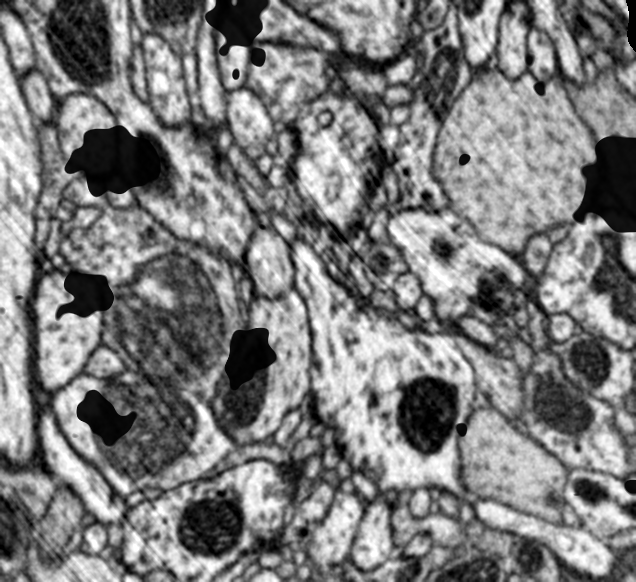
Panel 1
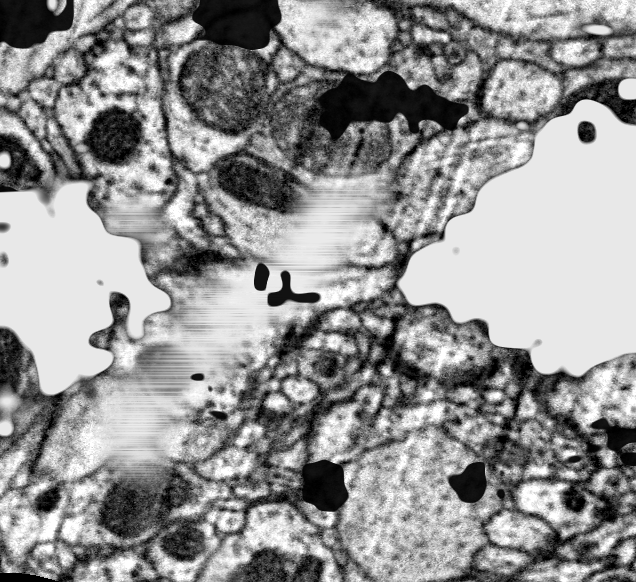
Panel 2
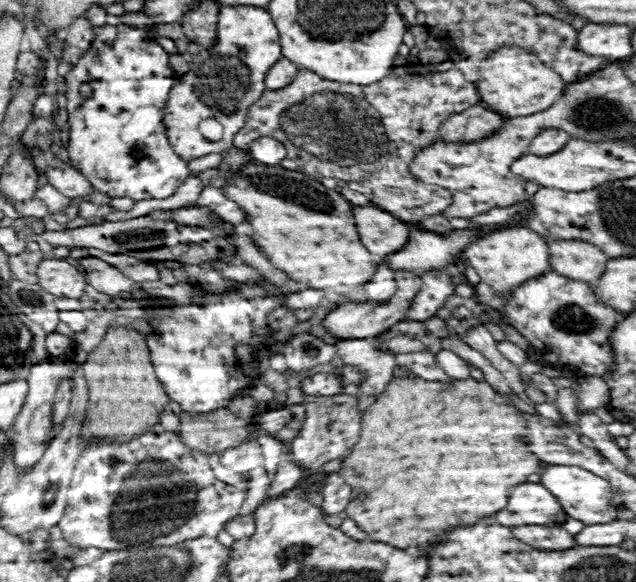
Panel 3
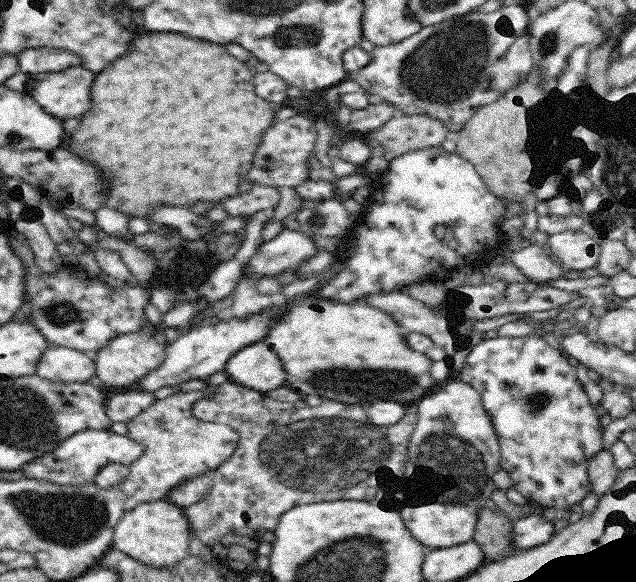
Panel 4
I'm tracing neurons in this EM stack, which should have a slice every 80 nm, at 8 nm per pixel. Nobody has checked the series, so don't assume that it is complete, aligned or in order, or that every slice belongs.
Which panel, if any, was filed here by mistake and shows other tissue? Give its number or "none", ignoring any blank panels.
none

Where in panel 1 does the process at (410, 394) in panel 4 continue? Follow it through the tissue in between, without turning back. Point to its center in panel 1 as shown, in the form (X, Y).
(272, 375)

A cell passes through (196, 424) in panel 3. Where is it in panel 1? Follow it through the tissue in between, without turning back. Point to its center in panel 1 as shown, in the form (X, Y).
(498, 378)

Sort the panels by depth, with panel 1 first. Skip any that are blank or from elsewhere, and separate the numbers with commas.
1, 2, 4, 3

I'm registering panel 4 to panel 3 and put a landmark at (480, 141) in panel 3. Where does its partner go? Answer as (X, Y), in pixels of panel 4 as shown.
(174, 474)

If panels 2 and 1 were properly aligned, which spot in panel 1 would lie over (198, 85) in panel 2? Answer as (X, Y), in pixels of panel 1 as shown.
(145, 456)

